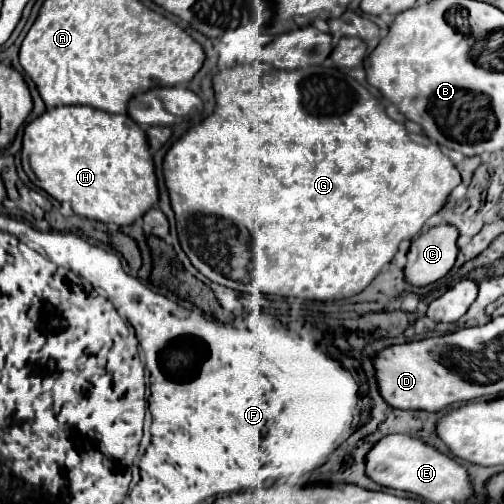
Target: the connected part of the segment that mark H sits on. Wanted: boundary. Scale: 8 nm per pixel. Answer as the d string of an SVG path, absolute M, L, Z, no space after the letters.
M86 105L48 109L26 125L22 137L22 161L26 161L24 167L34 173L32 181L40 189L50 193L60 203L68 201L72 205L72 211L86 219L94 219L100 223L116 223L118 227L124 227L132 225L158 203L156 171L152 155L148 151L146 133L138 127L138 123L134 123L128 115L122 113L104 113Z

